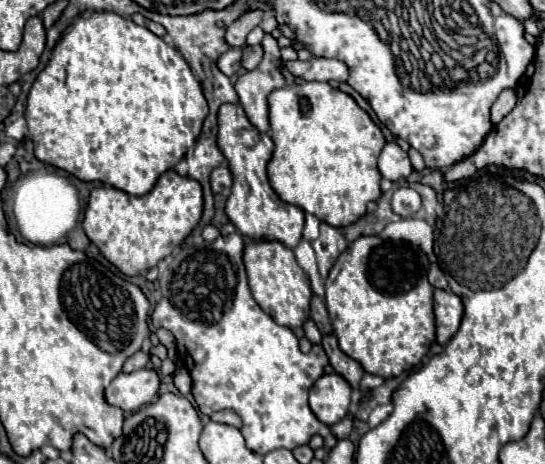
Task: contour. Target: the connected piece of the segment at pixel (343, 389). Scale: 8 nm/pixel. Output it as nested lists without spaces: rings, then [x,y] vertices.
[[[336,373],[322,375],[310,389],[308,403],[310,403],[312,413],[324,425],[330,427],[346,417],[348,407],[350,407],[350,393],[352,389],[344,377]]]

